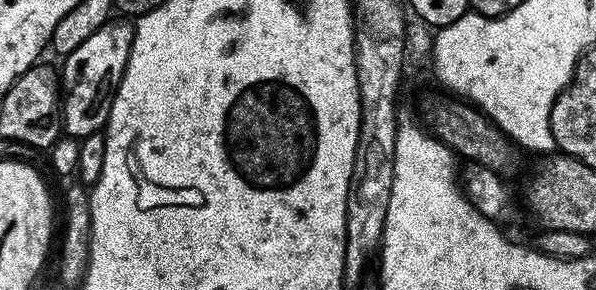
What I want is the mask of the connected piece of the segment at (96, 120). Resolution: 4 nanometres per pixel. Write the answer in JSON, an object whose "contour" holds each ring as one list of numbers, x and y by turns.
{"contour":[[111,20,105,22,76,52,65,55,63,66,60,66,60,121,63,131,69,137,77,140,86,138,90,134,99,133,105,127,110,118,110,109,114,94,118,91,120,80,124,76,124,68,128,64,128,56,132,52,132,40,134,39,134,26,129,21]]}

